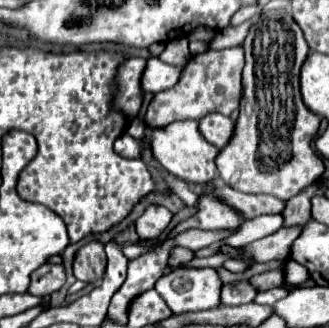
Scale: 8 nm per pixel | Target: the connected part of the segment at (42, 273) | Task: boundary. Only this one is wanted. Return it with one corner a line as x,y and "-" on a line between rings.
43,264
31,274
29,294
35,296
49,296
65,284
65,268
63,264

